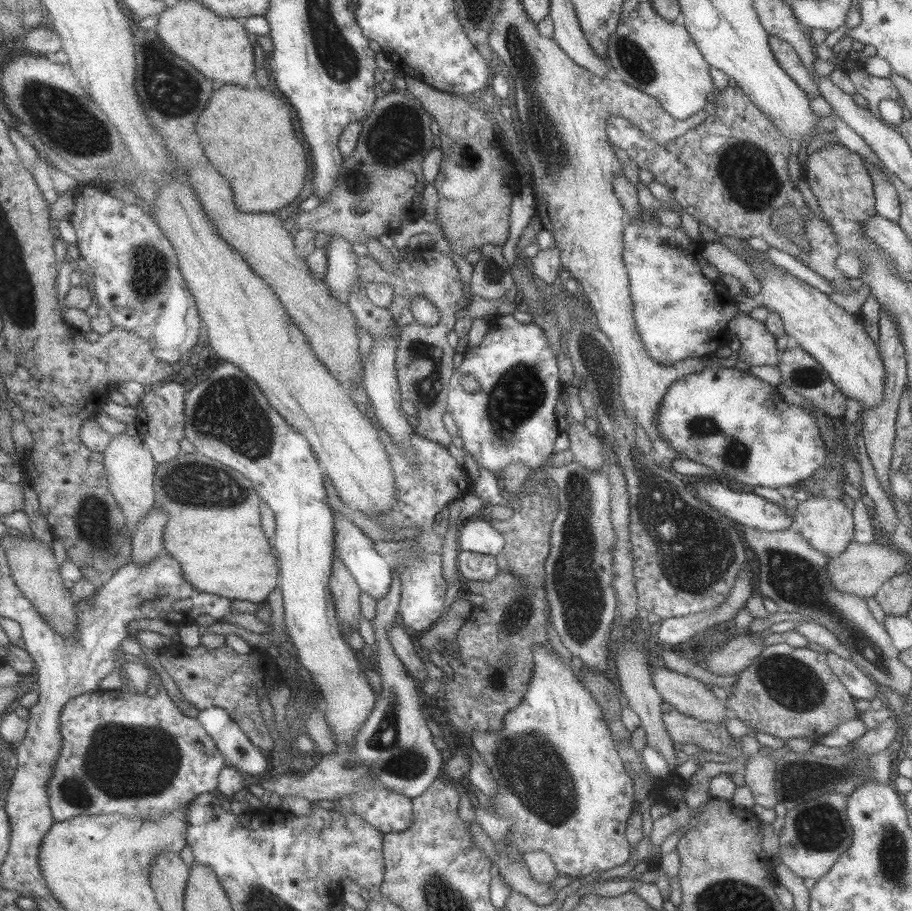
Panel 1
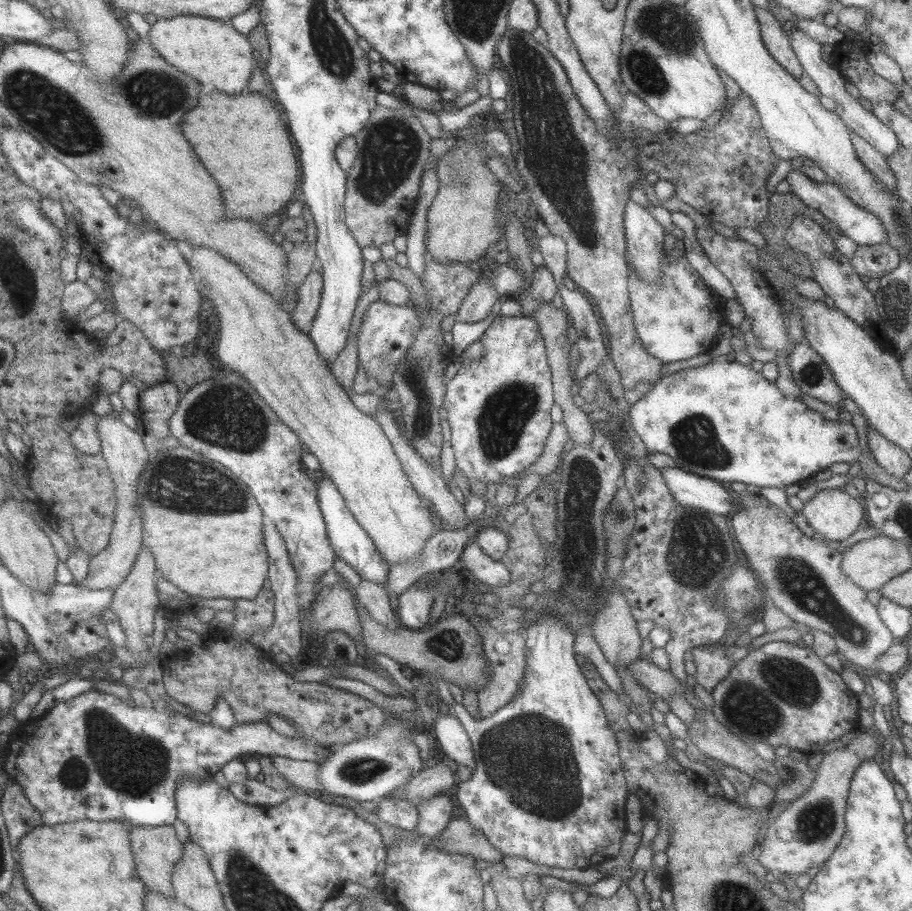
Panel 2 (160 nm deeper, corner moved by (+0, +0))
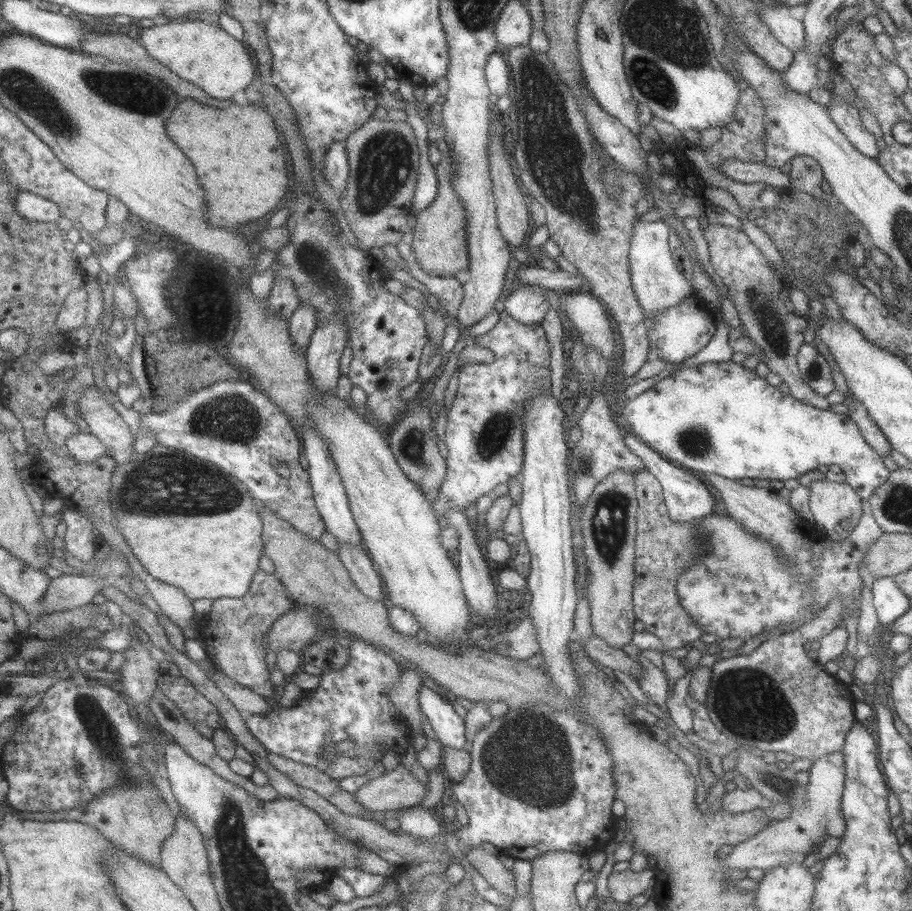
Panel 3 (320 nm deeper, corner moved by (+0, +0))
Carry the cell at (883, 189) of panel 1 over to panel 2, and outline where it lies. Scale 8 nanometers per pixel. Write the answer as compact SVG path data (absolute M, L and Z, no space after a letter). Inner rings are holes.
M849 130L849 136L854 153L866 169L869 169L876 179L889 191L896 193L894 176L886 164L884 156L875 150L861 135Z

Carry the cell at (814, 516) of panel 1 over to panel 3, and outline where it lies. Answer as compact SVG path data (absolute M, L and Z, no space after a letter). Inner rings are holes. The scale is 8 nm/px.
M813 480L809 484L808 506L813 523L820 524L831 541L849 537L862 513L862 498L846 482Z

